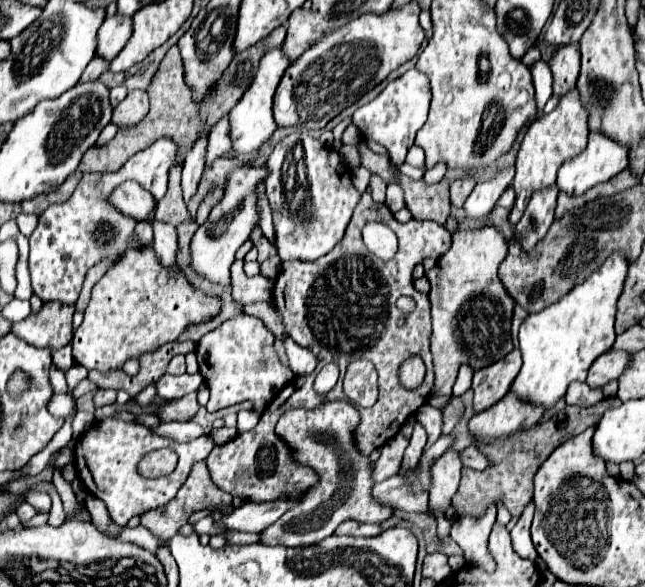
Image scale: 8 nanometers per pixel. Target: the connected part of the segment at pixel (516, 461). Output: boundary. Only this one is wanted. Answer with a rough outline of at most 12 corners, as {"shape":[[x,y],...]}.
{"shape":[[620,399],[566,407],[510,439],[482,445],[484,471],[462,469],[458,517],[498,501],[516,521],[534,475],[566,439]]}

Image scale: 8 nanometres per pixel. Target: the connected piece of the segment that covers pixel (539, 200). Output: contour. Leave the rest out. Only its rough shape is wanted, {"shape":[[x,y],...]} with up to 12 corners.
{"shape":[[558,187],[536,191],[514,227],[532,251],[554,219]]}

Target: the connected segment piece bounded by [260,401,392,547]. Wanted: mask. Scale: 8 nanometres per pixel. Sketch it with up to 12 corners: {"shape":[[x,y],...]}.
{"shape":[[348,401],[292,409],[276,431],[320,481],[260,533],[306,547],[346,519],[380,523]]}

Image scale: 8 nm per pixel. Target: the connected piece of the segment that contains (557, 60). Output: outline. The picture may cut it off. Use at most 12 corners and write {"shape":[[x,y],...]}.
{"shape":[[578,43],[558,47],[550,59],[553,94],[576,85]]}

